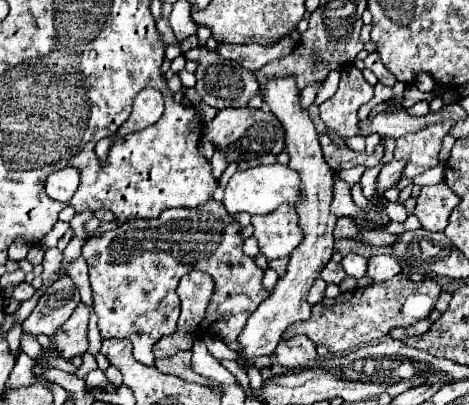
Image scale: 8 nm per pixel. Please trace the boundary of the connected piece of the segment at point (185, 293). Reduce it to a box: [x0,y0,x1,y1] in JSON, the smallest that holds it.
[153,270,215,358]

